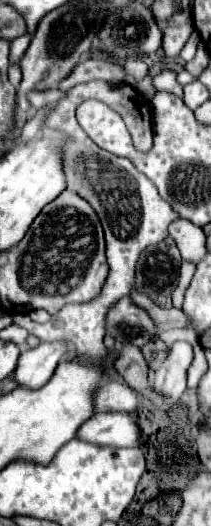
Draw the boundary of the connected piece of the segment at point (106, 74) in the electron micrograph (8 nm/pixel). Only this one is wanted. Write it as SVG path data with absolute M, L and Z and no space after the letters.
M102 56L86 58L74 68L74 72L64 82L60 82L58 88L70 90L72 86L76 86L80 82L90 82L90 80L104 80L110 84L120 84L120 82L124 82L124 68L108 62Z

